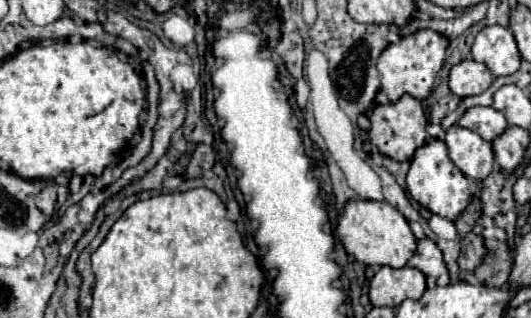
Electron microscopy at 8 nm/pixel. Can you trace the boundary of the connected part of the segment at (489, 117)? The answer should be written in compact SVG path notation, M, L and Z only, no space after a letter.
M471 107L467 109L459 123L461 127L473 129L477 131L485 141L491 141L493 137L497 137L497 133L503 133L507 127L507 121L503 117L503 113L499 113L493 107Z

